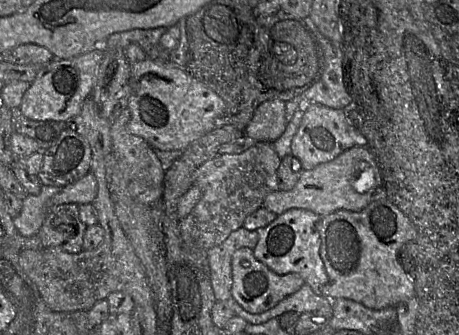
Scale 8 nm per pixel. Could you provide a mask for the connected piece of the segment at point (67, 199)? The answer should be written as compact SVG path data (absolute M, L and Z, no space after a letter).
M89 171L78 181L64 186L61 191L52 196L46 203L46 214L62 204L91 204L96 198L98 184L94 174Z

